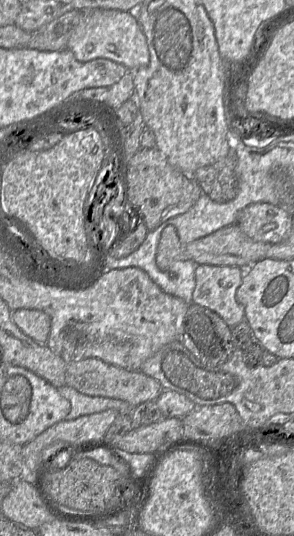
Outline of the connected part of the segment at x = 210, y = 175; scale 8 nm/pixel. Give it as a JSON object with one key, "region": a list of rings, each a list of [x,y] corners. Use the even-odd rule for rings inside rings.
{"region":[[[233,149],[214,164],[198,168],[193,177],[202,188],[202,193],[206,193],[212,200],[225,203],[234,199],[238,193],[238,182]]]}

